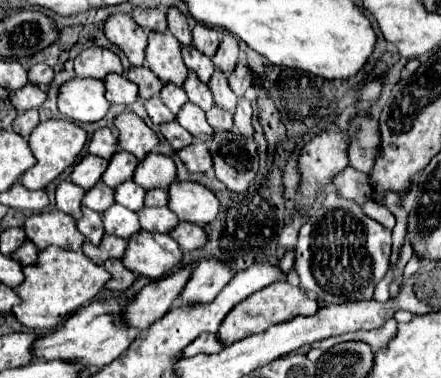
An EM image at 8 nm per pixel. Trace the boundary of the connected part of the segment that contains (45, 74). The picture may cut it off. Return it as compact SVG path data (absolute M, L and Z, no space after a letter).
M35 64L27 70L27 76L31 84L49 84L53 80L53 70L47 64Z

